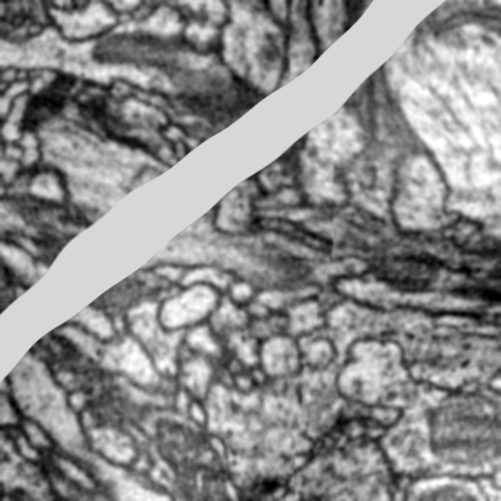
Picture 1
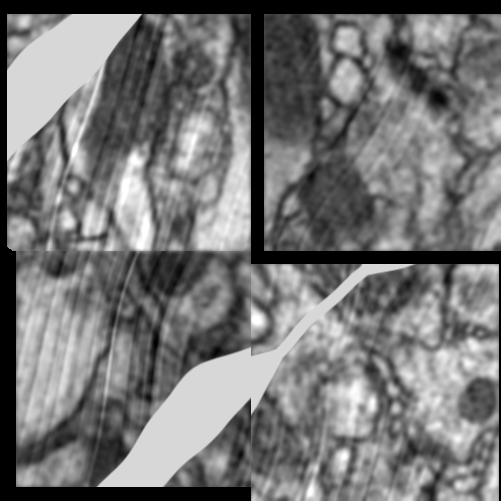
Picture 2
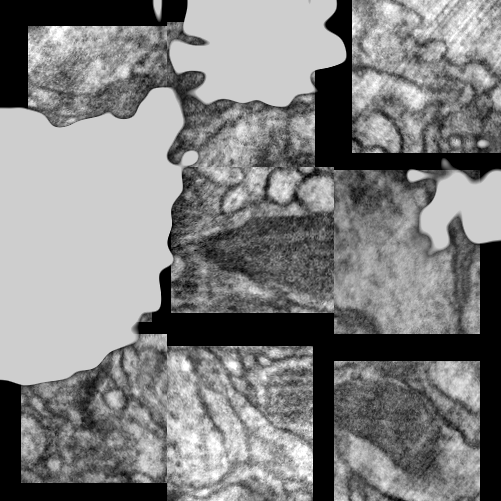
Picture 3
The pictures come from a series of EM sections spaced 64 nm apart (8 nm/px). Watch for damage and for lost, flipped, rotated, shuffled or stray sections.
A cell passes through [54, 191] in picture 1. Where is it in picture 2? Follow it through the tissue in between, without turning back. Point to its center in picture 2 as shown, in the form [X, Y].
[290, 206]

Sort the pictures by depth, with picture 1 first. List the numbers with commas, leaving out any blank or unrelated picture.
1, 2, 3

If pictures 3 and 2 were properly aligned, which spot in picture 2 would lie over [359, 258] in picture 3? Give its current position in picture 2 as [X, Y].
[28, 312]

